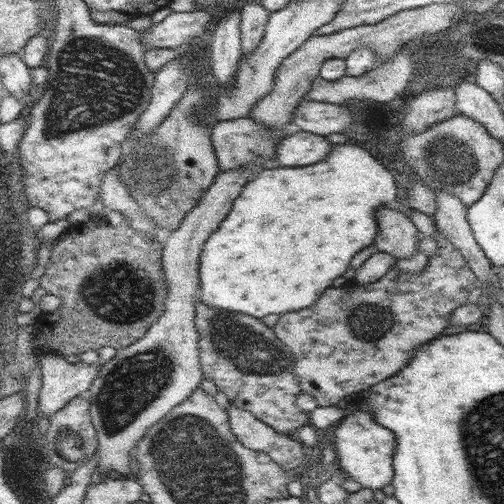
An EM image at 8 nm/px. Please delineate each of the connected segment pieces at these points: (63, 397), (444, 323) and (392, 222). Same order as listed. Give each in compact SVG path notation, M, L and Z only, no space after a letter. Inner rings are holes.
M38 353L42 371L42 388L37 416L50 418L77 395L86 395L104 363L70 364L63 355Z
M436 228L436 242L438 242L438 251L434 255L428 255L428 265L416 274L408 274L404 270L394 264L388 272L378 280L370 282L370 284L358 285L354 280L348 281L341 287L328 288L320 298L308 308L303 308L296 312L286 312L281 314L278 321L273 327L275 335L284 342L284 344L290 347L291 352L296 360L296 368L294 370L294 375L296 379L300 381L301 392L307 392L316 398L318 407L334 406L342 400L345 396L354 395L354 393L362 392L368 390L372 385L384 381L384 379L390 378L390 376L395 375L396 372L400 371L404 365L408 365L408 358L411 358L412 348L426 344L428 340L436 338L436 336L442 335L443 330L448 326L450 319L452 318L453 312L463 304L466 304L468 294L473 288L478 286L478 280L470 266L467 265L466 259L461 255L461 252L452 245L450 239L446 235L442 234L440 229Z
M390 206L376 210L378 231L374 245L380 252L388 252L396 259L411 258L417 247L418 228L412 224L409 216L393 211Z

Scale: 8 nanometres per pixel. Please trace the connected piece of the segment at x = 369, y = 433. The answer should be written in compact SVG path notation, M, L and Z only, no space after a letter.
M356 410L344 416L343 420L333 427L332 440L336 447L339 468L348 474L348 478L358 482L362 489L380 490L393 482L394 466L392 453L396 449L396 436L392 430L374 422L374 414Z

